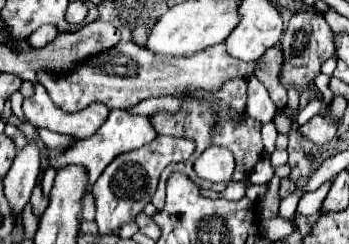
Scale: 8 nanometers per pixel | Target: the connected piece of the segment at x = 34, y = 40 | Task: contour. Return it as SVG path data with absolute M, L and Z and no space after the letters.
M41 26L41 28L37 28L29 38L27 38L27 42L29 42L29 46L33 46L33 48L43 48L45 44L49 44L49 40L53 40L57 36L57 28L53 28L53 26Z

